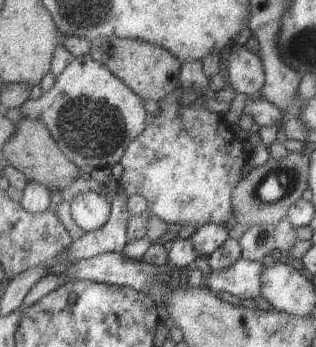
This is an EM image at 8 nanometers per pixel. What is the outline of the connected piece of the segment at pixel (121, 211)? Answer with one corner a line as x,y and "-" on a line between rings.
119,180
115,181
115,184
117,184
117,192
107,196
111,204
108,222
103,227
86,232
81,238
74,240
69,252
56,262
65,264
69,260
83,260
101,253
120,253
123,250
126,245
126,220
129,216
125,205
128,195

